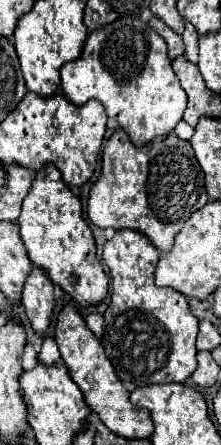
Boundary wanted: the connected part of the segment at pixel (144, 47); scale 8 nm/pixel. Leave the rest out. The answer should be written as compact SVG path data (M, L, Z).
M131 16L119 18L117 22L89 34L81 56L61 68L61 90L73 104L85 104L91 98L99 100L105 106L107 116L117 120L135 146L143 146L157 136L167 136L183 118L183 110L187 106L187 94L171 70L165 40L149 24Z

